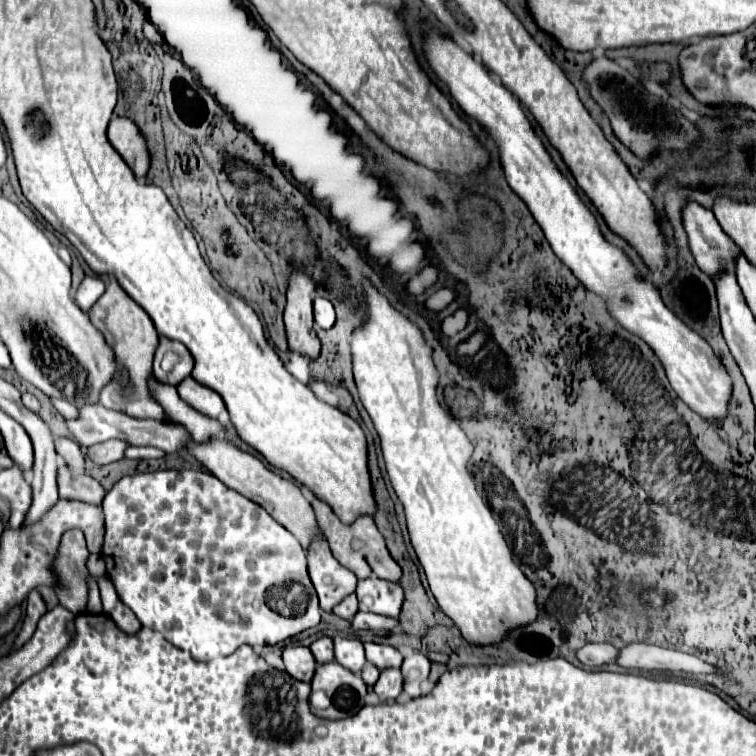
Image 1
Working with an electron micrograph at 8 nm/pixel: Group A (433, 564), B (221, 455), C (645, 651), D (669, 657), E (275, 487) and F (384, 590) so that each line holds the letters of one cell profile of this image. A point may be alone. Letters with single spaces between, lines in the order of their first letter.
A
B E
C D
F

